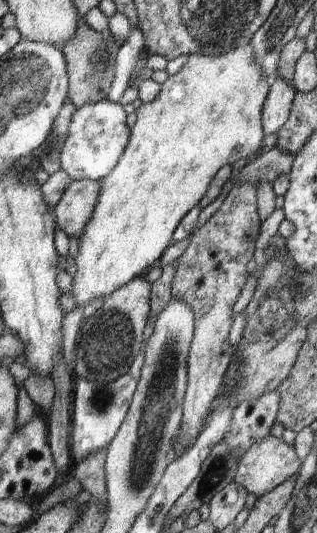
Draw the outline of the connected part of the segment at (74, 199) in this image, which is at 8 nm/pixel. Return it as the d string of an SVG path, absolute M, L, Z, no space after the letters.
M75 180L67 186L57 207L53 210L56 227L68 238L81 239L84 227L91 217L99 195L97 180Z

